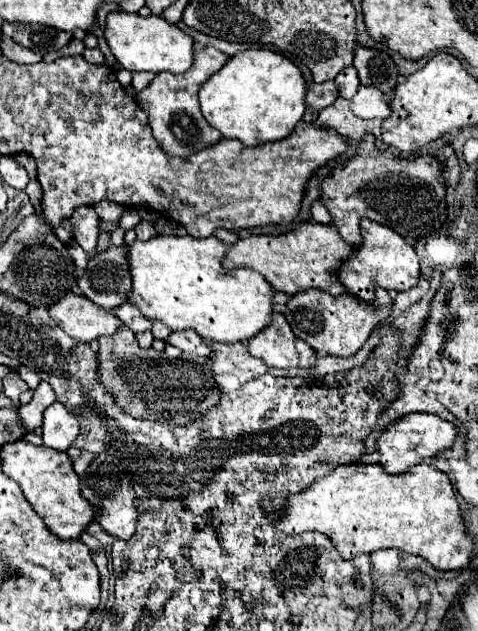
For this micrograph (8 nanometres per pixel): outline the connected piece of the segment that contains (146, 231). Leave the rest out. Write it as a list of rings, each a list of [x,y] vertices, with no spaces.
[[[141,220],[141,222],[135,226],[135,232],[137,232],[137,238],[139,238],[139,240],[149,240],[149,238],[153,238],[153,236],[159,234],[159,232],[155,232],[155,226],[153,226],[151,222],[145,222],[145,220]]]

